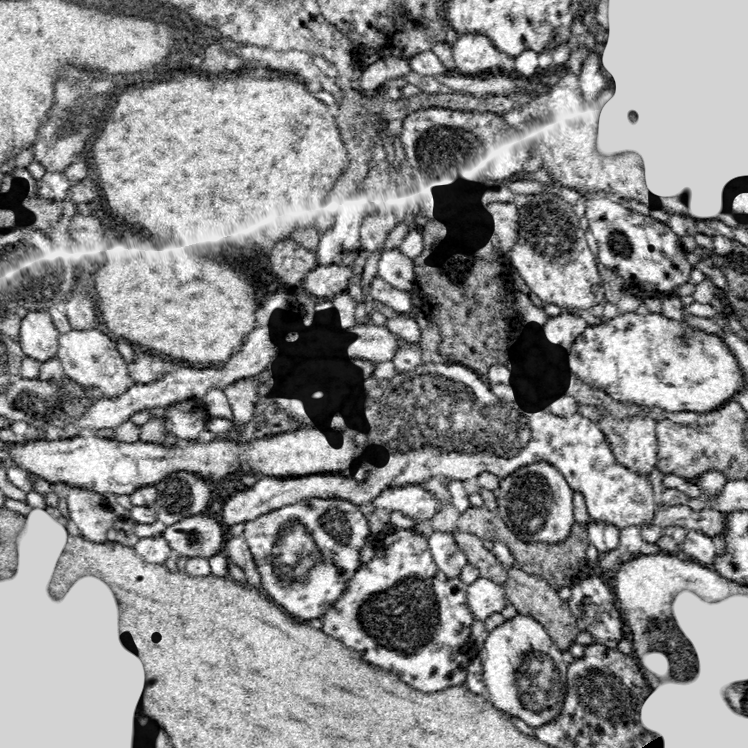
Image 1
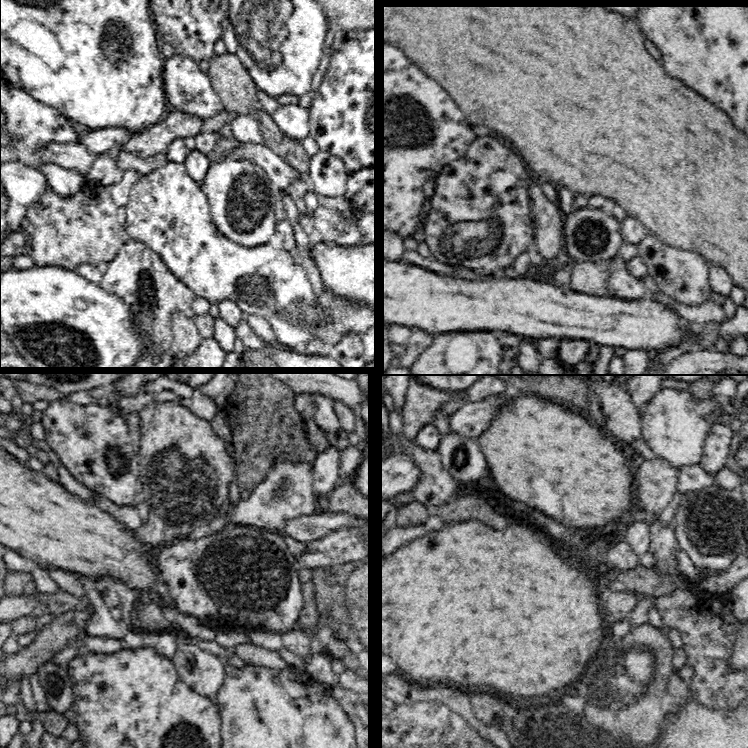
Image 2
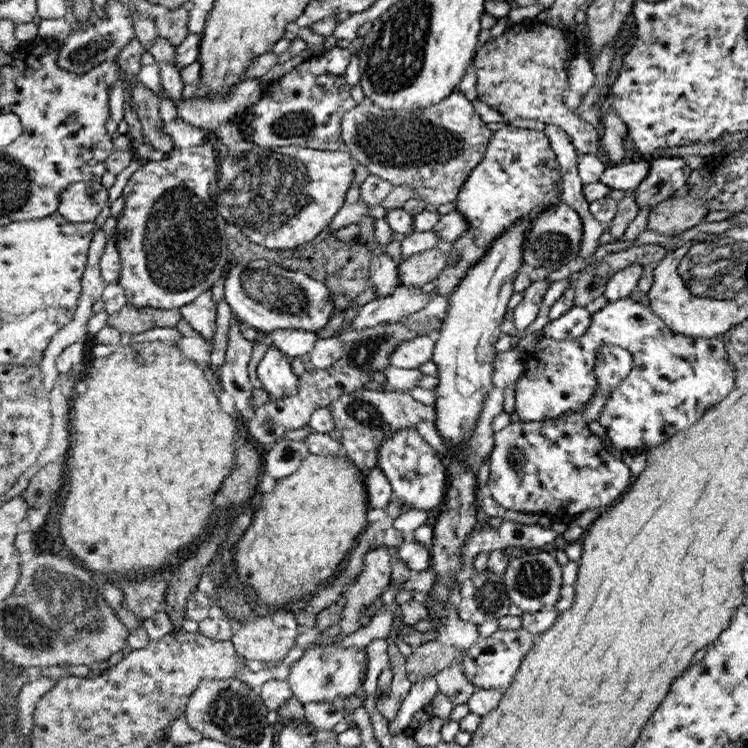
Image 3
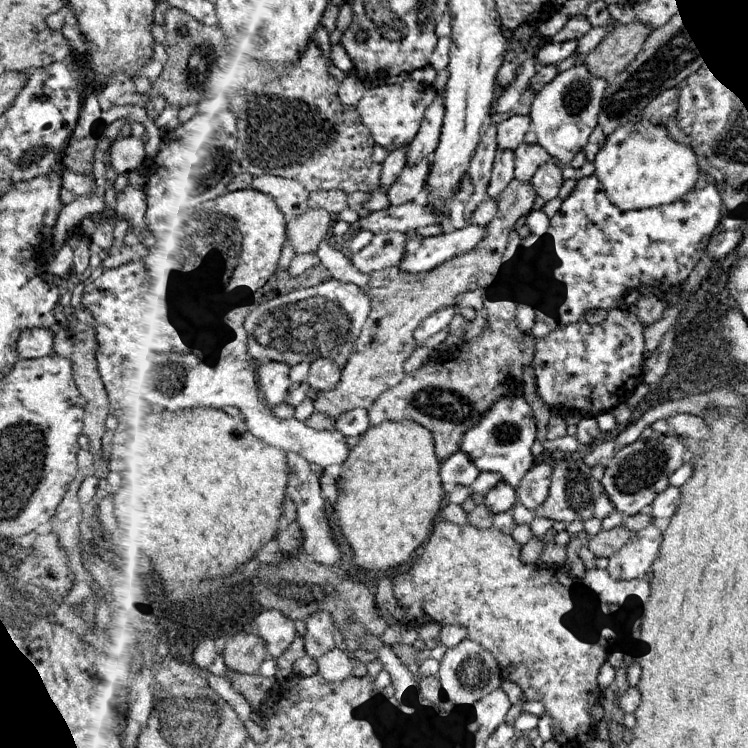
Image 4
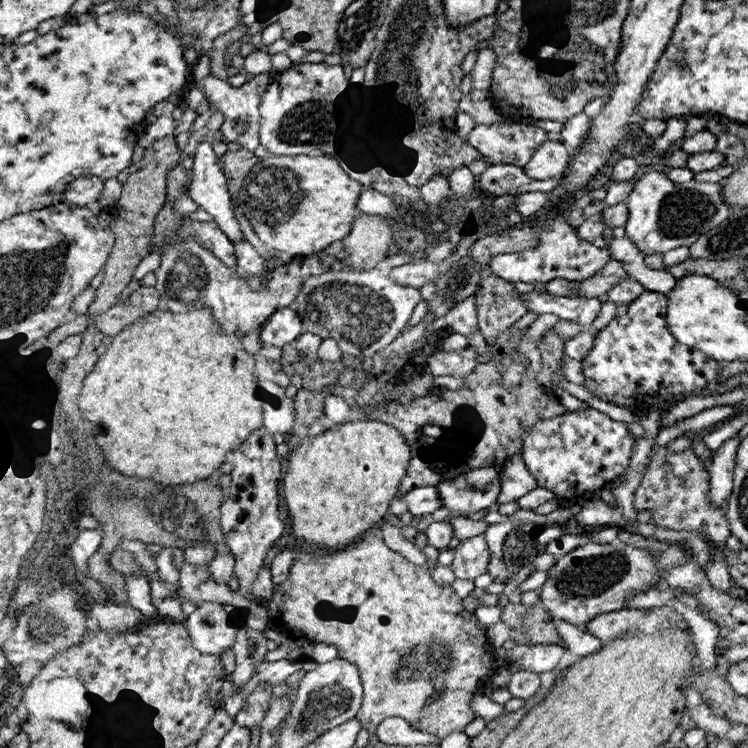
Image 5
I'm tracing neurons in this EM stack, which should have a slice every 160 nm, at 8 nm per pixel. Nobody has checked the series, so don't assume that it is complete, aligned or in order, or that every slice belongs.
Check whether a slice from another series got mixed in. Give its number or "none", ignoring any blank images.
none

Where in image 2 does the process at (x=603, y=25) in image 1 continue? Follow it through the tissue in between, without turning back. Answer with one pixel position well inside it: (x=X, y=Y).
(x=57, y=683)

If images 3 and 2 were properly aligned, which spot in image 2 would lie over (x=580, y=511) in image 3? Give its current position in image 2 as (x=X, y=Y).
(x=521, y=175)

